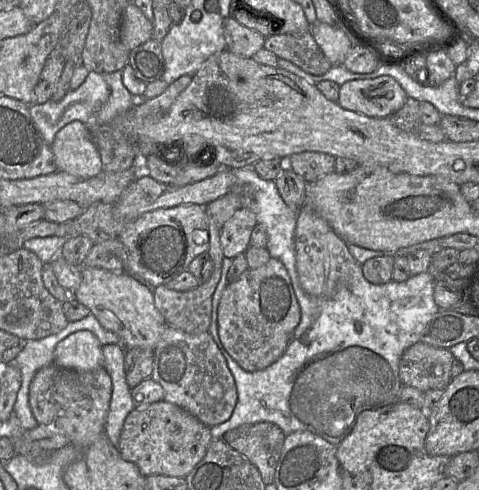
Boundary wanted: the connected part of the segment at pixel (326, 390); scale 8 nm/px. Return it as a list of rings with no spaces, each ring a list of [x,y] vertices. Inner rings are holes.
[[[253,166],[231,169],[235,183],[231,192],[241,195],[242,208],[249,208],[256,214],[257,224],[262,225],[268,235],[267,249],[272,258],[285,266],[298,300],[301,317],[284,354],[269,367],[248,372],[228,354],[218,334],[218,312],[213,311],[209,334],[226,359],[236,388],[237,403],[230,418],[210,428],[212,440],[218,440],[234,428],[246,424],[270,422],[277,425],[285,435],[295,431],[309,431],[337,446],[352,430],[359,414],[365,410],[377,410],[397,401],[402,383],[399,377],[399,361],[404,351],[420,341],[421,335],[439,307],[434,301],[435,280],[430,273],[411,276],[404,282],[391,280],[375,285],[368,282],[362,272],[362,265],[355,265],[352,271],[338,281],[335,293],[330,298],[308,295],[301,287],[296,269],[295,229],[297,212],[290,208],[280,196],[275,181],[262,179]],[[255,185],[258,191],[253,196],[243,196],[243,187]]]

